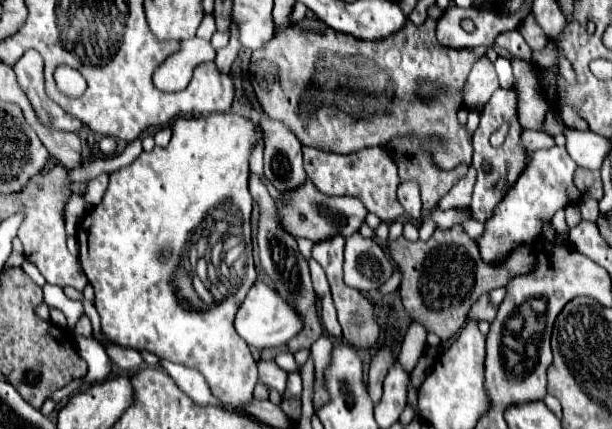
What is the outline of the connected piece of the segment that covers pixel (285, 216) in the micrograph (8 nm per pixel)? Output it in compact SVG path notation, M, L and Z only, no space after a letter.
M310 181L302 185L300 189L294 189L292 193L284 193L288 199L288 205L276 203L280 211L280 221L292 233L294 237L308 237L312 241L322 241L324 237L334 237L342 235L348 237L348 233L358 231L360 223L366 219L368 211L360 199L354 197L326 197Z

